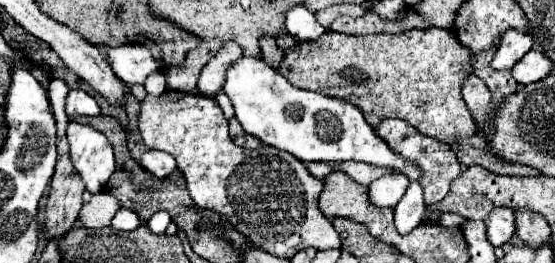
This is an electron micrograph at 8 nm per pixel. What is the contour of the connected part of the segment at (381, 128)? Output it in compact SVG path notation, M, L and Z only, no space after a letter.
M383 119L383 121L379 121L377 127L375 127L375 133L387 143L387 147L391 151L399 153L405 161L411 161L415 167L421 169L419 185L423 187L425 205L441 203L443 197L449 191L451 181L455 179L455 175L461 173L461 165L459 165L459 159L457 159L455 151L439 139L431 139L431 137L419 133L413 125L409 125L407 121L401 121L401 119Z

